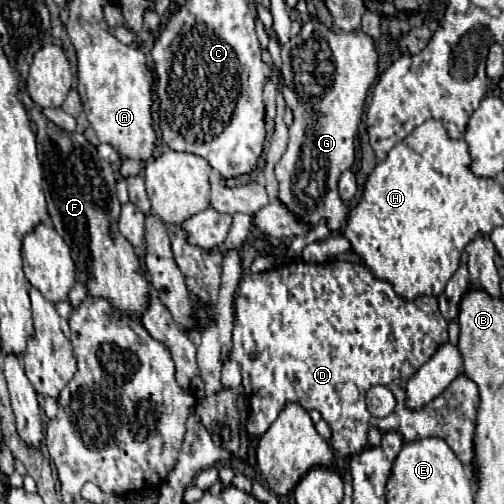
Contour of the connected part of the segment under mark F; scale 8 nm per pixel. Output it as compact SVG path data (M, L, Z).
M29 108L29 116L37 124L37 150L45 172L49 216L55 230L71 248L77 280L87 286L89 296L103 296L111 300L111 306L135 318L135 312L147 304L151 286L145 280L139 256L117 228L121 204L117 200L117 180L111 164L95 158L97 148L91 146L83 134L61 130L33 108Z

